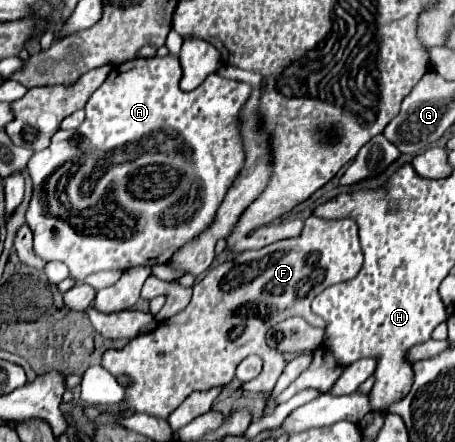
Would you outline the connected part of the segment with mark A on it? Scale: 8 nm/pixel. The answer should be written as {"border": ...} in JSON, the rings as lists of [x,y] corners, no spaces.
{"border":[[[176,56],[164,58],[136,58],[132,62],[124,62],[122,66],[112,68],[104,84],[90,96],[86,104],[86,120],[76,130],[58,130],[50,146],[42,152],[36,152],[28,162],[28,174],[32,178],[32,198],[26,210],[26,222],[34,232],[34,254],[42,260],[60,260],[68,266],[70,278],[80,284],[86,276],[102,270],[128,270],[134,266],[154,266],[158,262],[166,262],[174,250],[184,246],[184,242],[192,240],[192,236],[206,230],[208,222],[212,222],[212,214],[216,206],[220,206],[228,186],[232,186],[244,164],[244,150],[238,134],[238,112],[250,94],[250,86],[244,82],[234,82],[220,78],[218,74],[208,76],[196,90],[184,92],[180,90],[180,62]]]}

